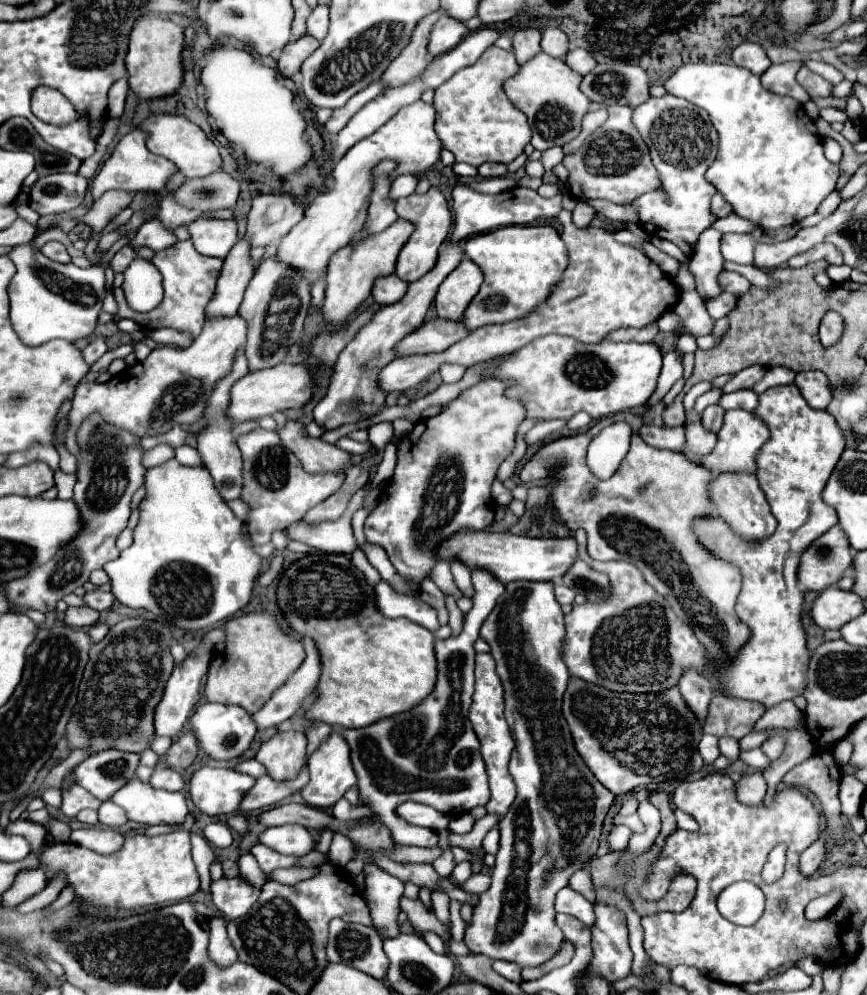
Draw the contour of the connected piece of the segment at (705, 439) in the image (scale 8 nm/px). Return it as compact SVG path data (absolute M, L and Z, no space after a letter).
M692 424L690 428L686 428L686 434L688 434L688 440L686 440L686 446L682 450L682 454L694 462L694 464L700 464L700 458L702 456L708 456L714 446L716 446L716 434L712 432L704 432L704 428L698 424Z

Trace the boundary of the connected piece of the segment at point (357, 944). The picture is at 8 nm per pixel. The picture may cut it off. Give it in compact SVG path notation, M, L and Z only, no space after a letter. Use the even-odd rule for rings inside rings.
M340 918L330 922L326 956L328 962L354 966L374 978L384 978L388 970L388 956L384 956L382 938L378 932L370 926L352 924Z

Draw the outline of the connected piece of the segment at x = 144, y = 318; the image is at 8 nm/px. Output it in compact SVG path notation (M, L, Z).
M190 240L186 242L178 242L162 252L156 252L152 258L152 264L160 270L162 278L164 278L164 300L150 312L140 314L140 312L132 312L132 310L124 310L124 314L120 318L132 318L136 324L140 324L142 328L176 328L176 330L186 330L192 336L200 334L202 324L204 324L204 308L208 306L214 288L216 288L216 280L220 276L220 268L222 268L222 260L220 258L210 258L210 256L202 256L196 252L194 244Z

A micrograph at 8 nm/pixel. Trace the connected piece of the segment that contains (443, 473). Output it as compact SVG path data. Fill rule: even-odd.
M492 376L480 380L476 386L464 390L456 400L452 400L438 416L416 422L412 432L402 436L398 442L398 462L394 476L384 488L376 510L364 522L364 534L370 544L378 544L386 550L390 562L404 578L420 582L436 564L436 546L458 532L460 528L484 530L494 522L494 500L490 496L492 482L500 462L512 454L514 436L522 424L524 404L506 396L506 380L496 380Z

